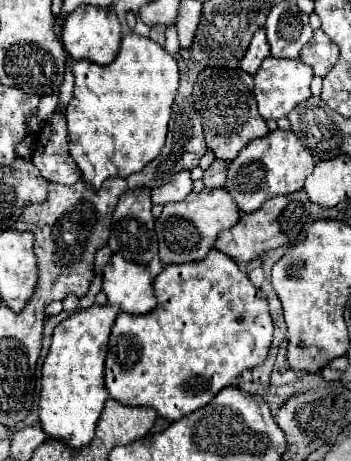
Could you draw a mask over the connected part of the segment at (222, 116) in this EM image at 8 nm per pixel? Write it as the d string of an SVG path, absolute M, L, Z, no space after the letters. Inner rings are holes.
M203 69L195 81L193 89L195 111L203 119L207 147L217 159L231 163L245 145L257 137L265 137L269 127L263 117L259 117L257 101L253 95L253 77L243 69Z

